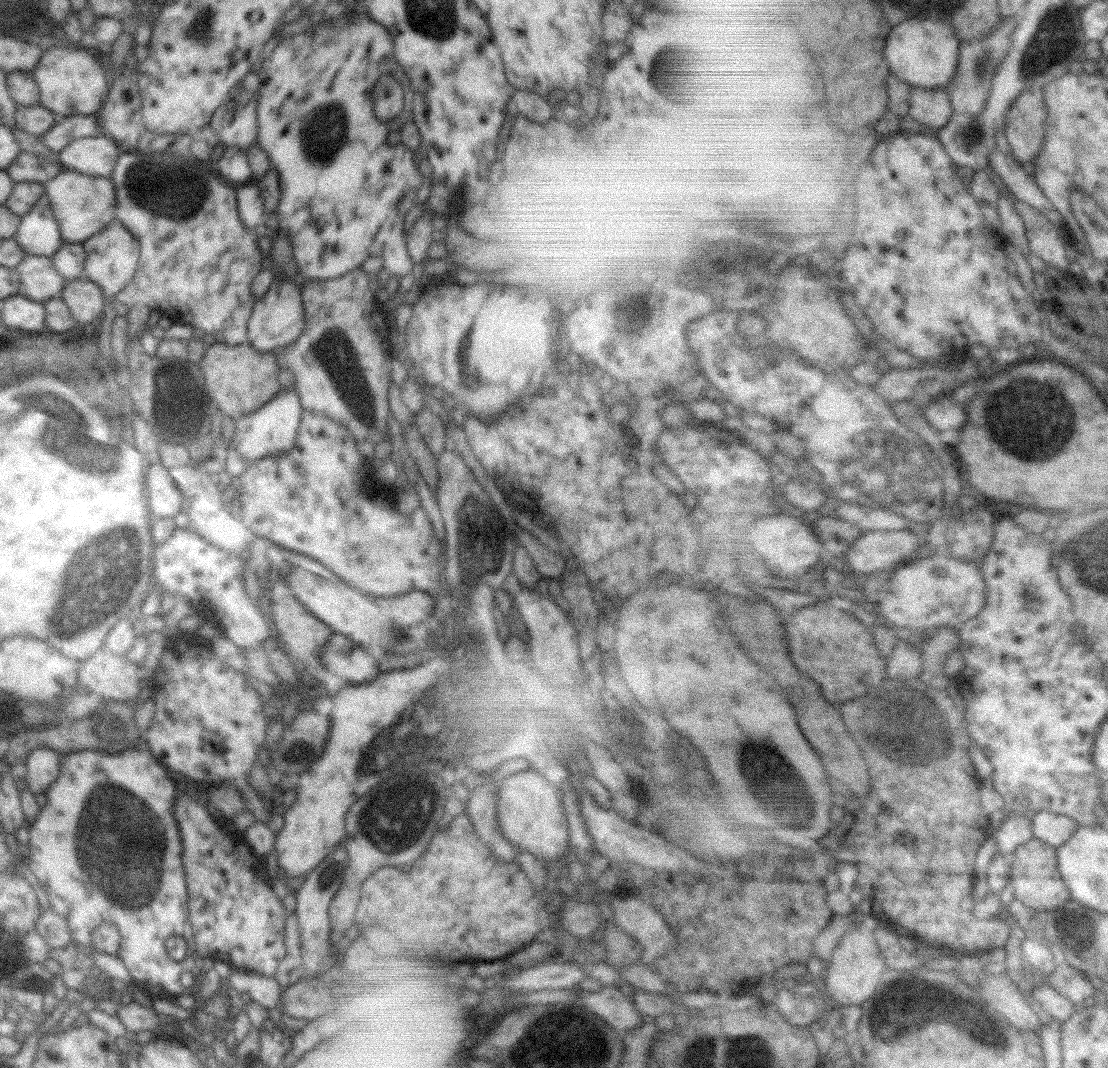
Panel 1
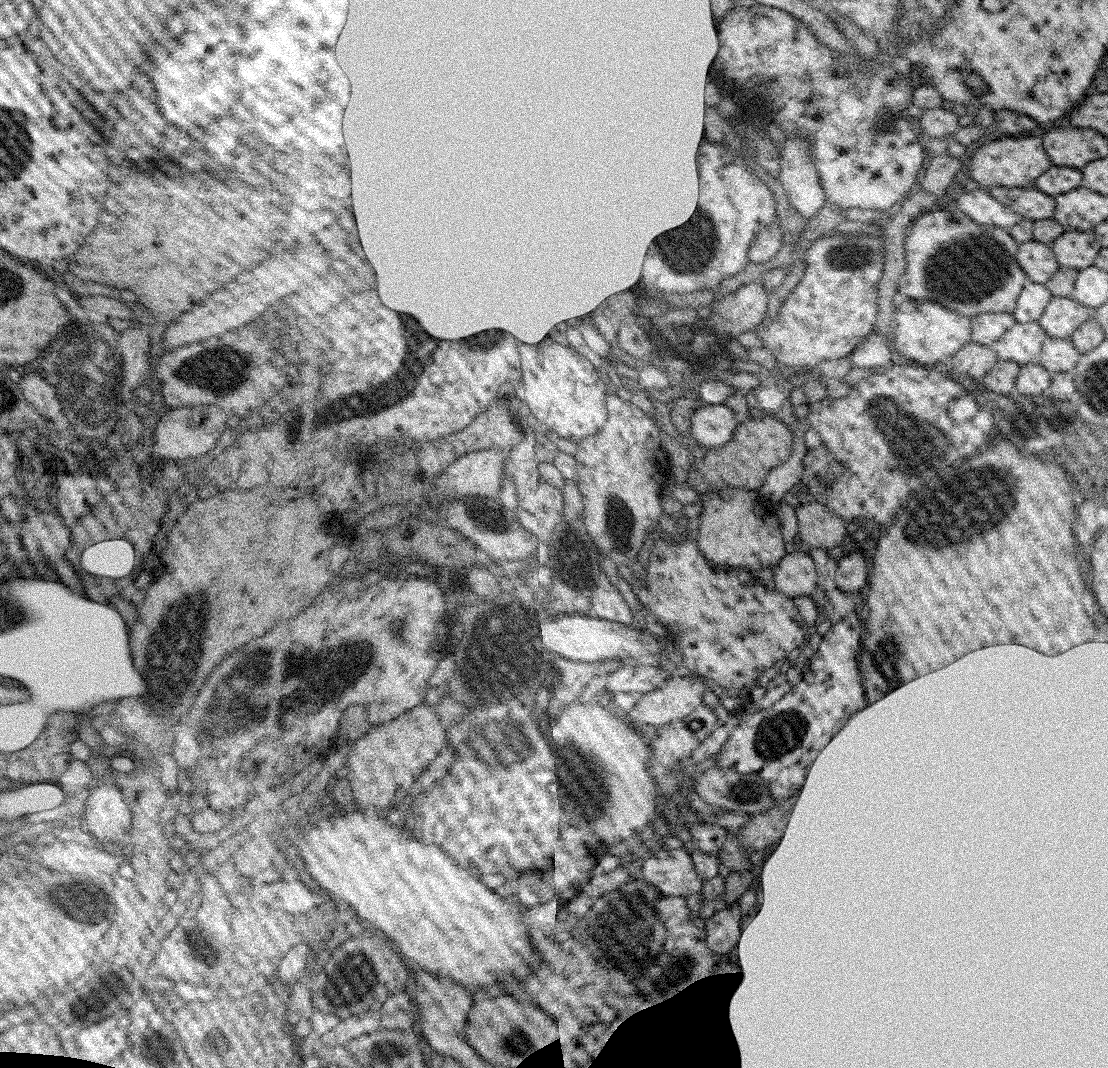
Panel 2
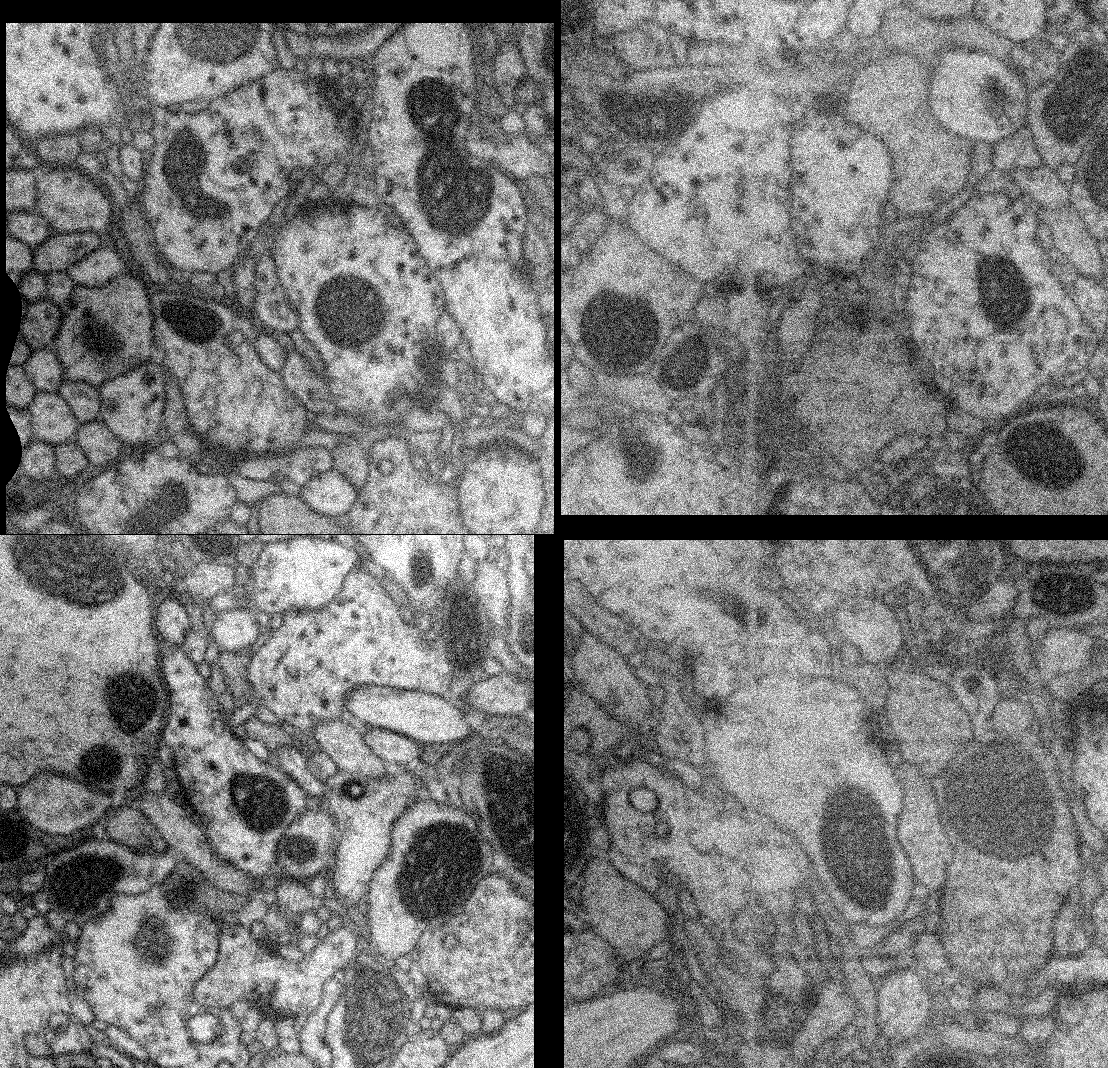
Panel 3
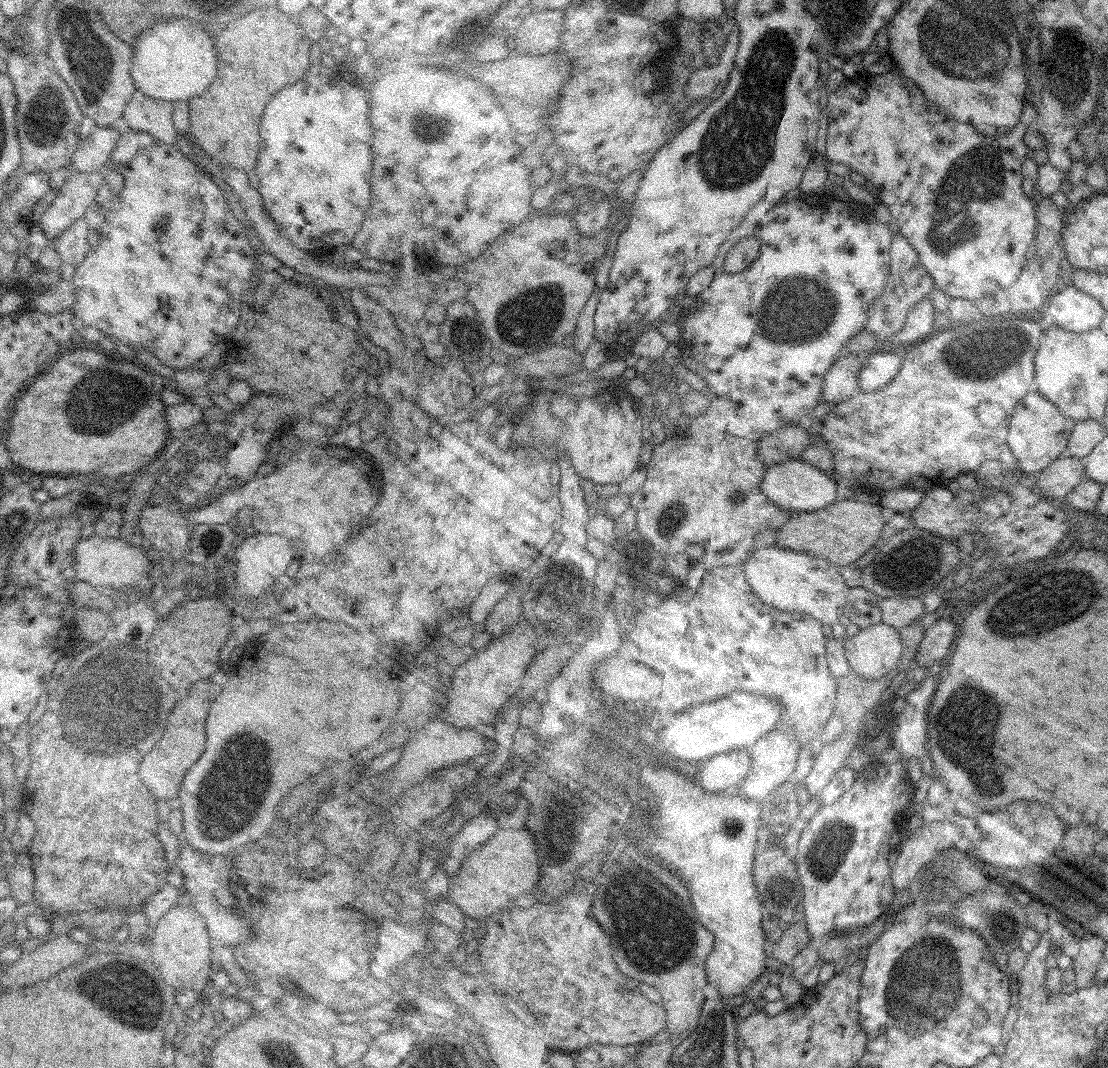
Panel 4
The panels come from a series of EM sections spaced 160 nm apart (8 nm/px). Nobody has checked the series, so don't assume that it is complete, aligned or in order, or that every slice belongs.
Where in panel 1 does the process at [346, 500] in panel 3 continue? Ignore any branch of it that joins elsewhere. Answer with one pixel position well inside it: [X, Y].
[277, 317]

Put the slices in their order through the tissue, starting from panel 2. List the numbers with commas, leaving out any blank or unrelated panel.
2, 3, 4, 1

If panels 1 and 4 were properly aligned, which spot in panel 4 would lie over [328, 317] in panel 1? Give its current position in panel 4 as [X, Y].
[728, 472]

